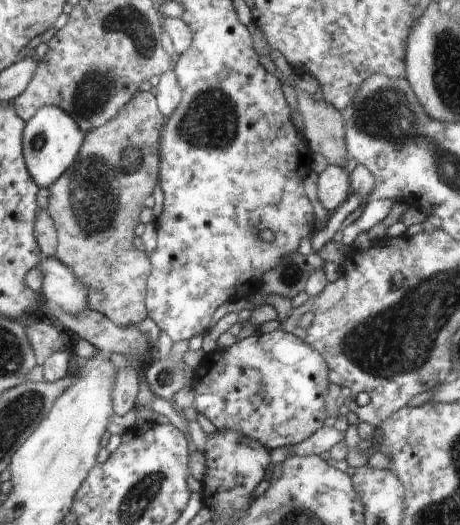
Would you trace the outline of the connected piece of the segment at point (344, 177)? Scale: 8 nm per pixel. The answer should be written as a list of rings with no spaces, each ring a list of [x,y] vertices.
[[[329,164],[318,176],[317,198],[330,213],[348,200],[350,193],[350,175],[337,165]]]

